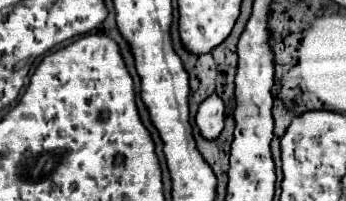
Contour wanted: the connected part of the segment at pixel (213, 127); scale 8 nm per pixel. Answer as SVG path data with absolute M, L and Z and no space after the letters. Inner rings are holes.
M217 95L207 97L195 117L195 123L199 127L199 133L203 139L217 139L219 133L223 131L223 117L225 117L225 105Z

